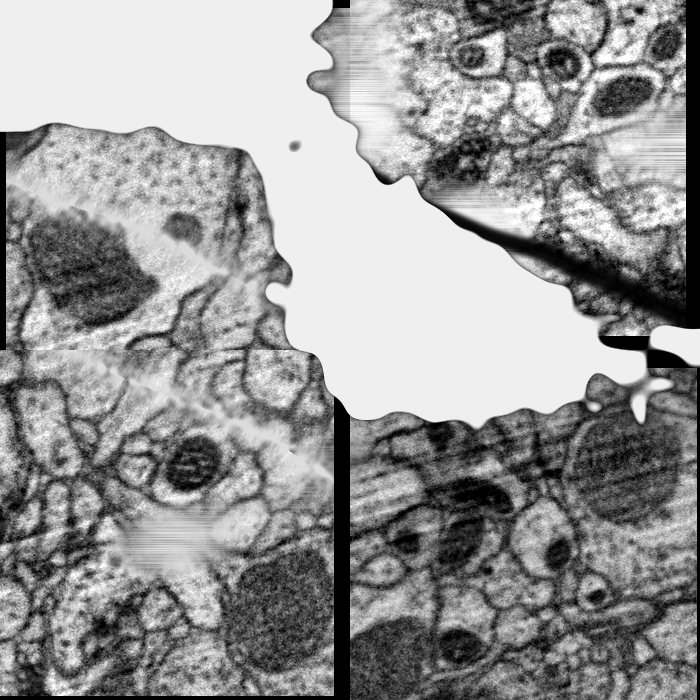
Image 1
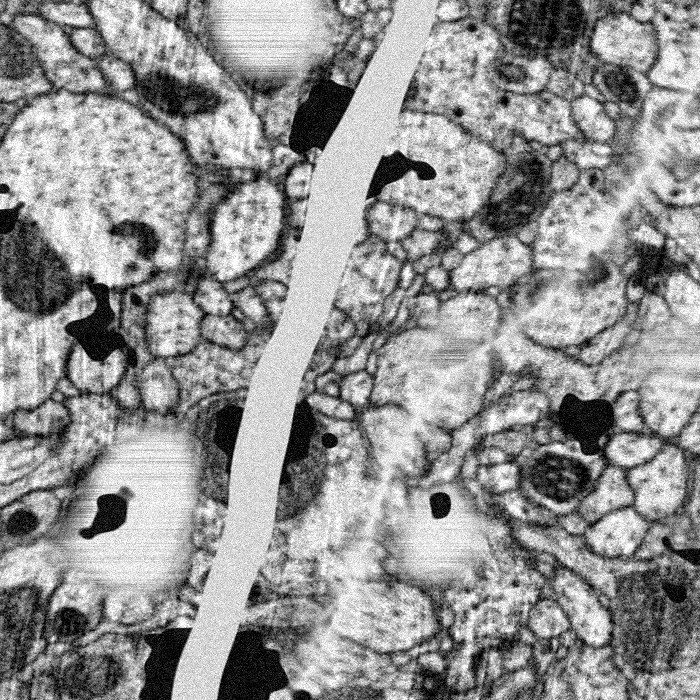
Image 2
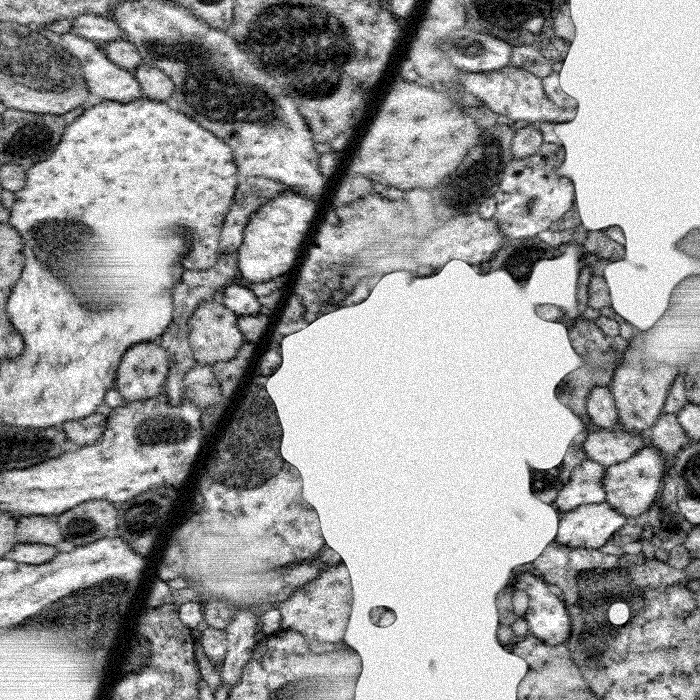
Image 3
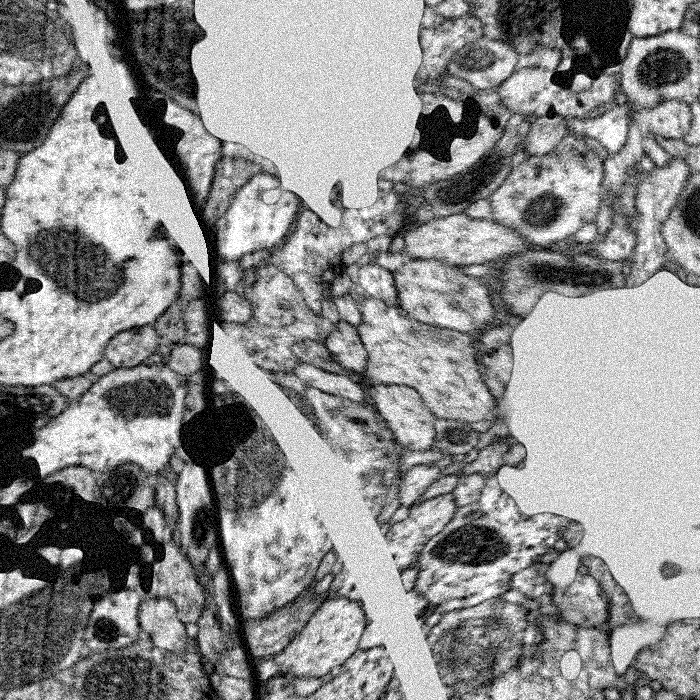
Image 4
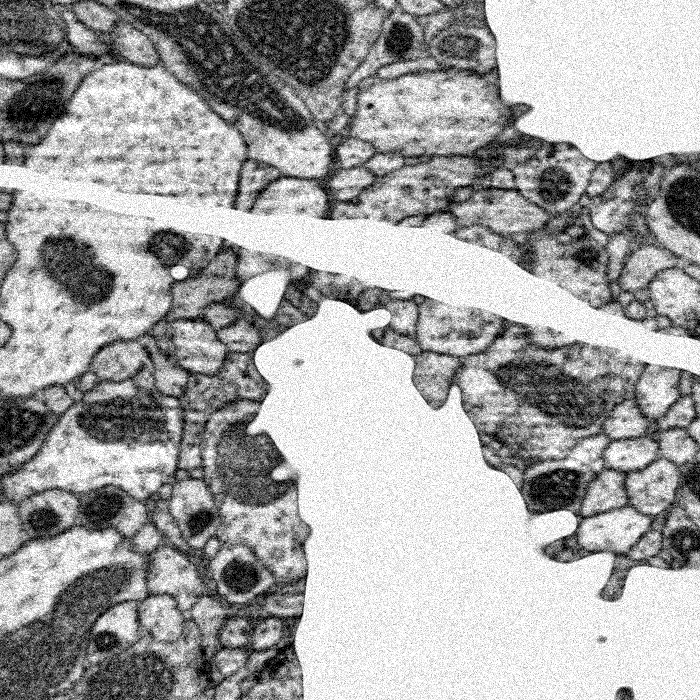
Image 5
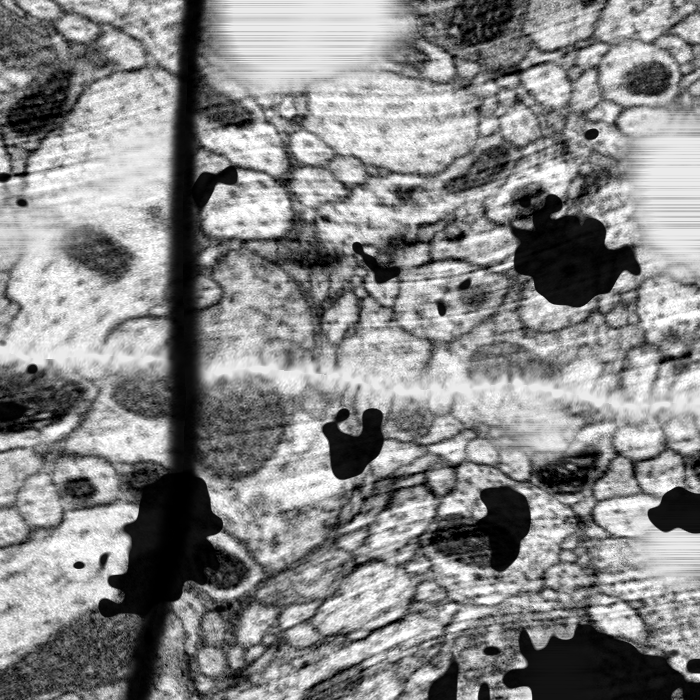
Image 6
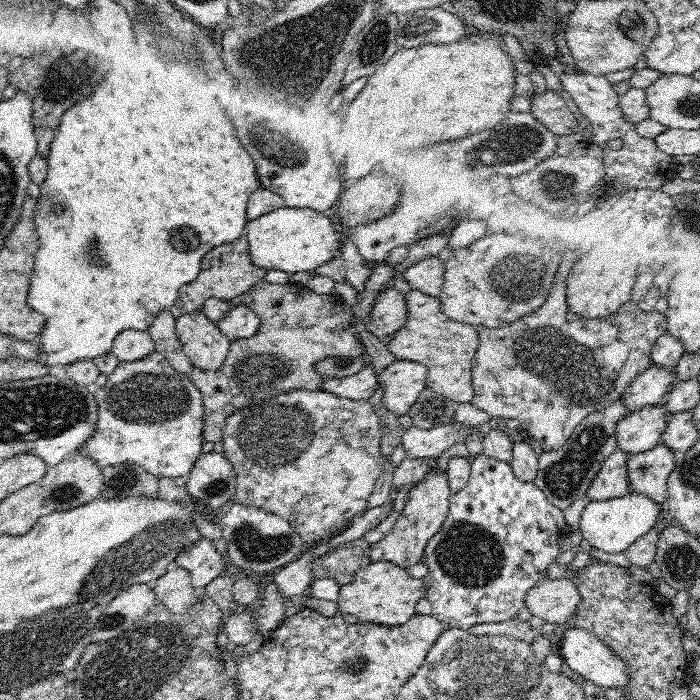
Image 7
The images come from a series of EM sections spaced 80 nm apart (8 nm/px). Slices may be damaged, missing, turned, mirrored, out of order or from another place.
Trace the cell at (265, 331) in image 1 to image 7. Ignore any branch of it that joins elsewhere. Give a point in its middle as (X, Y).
(239, 323)

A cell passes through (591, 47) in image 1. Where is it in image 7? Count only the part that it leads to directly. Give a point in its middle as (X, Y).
(608, 37)

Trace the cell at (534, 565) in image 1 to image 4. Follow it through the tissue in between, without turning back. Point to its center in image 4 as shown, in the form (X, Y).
(198, 519)

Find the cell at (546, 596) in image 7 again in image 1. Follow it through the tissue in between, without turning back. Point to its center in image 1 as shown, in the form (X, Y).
(158, 611)

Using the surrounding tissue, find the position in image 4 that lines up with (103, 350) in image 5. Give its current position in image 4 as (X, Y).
(113, 335)

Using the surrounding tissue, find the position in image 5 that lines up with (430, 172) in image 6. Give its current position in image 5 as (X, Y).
(467, 144)

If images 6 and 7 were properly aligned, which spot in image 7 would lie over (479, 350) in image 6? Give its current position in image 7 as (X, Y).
(523, 334)

